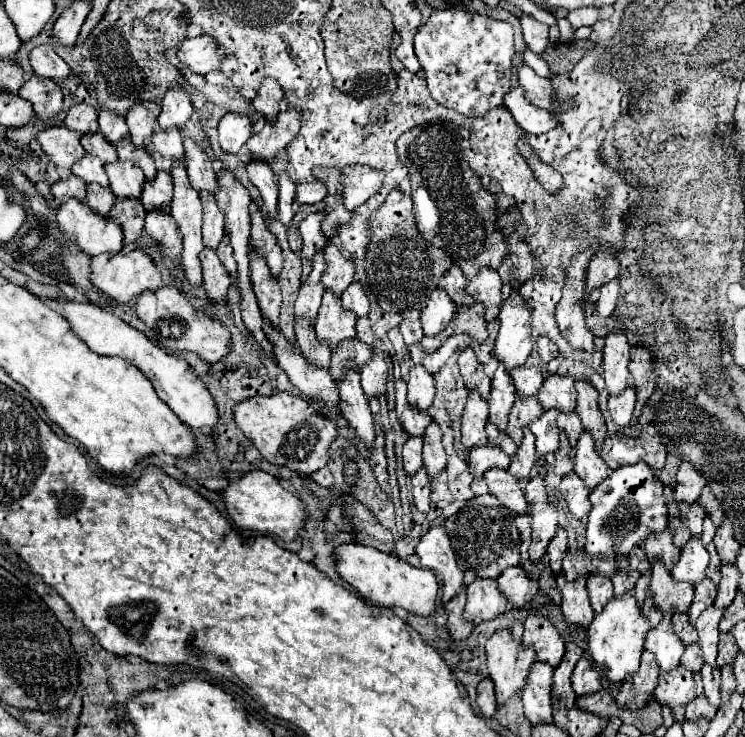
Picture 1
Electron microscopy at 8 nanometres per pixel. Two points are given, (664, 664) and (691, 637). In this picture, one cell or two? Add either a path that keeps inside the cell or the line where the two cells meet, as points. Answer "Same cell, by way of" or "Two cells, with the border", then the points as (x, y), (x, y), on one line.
Two cells, with the border (672, 616), (671, 621), (673, 631), (675, 632), (675, 635), (677, 635), (678, 638), (680, 638), (681, 643), (683, 643), (683, 645), (685, 646)

